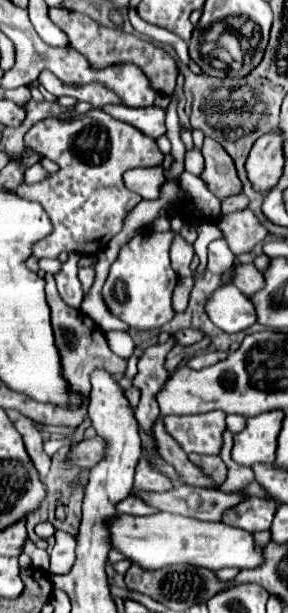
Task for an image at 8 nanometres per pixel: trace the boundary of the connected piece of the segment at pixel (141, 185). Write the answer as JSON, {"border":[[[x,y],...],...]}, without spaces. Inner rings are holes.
{"border":[[[152,166],[152,168],[134,168],[124,174],[126,188],[138,192],[144,200],[158,200],[160,188],[166,182],[164,178],[164,166]]]}

